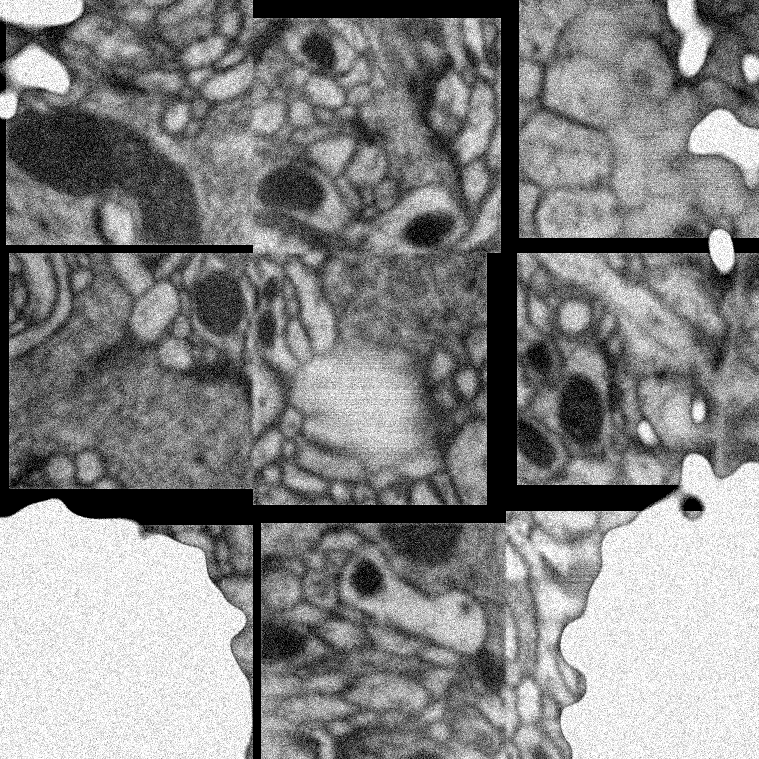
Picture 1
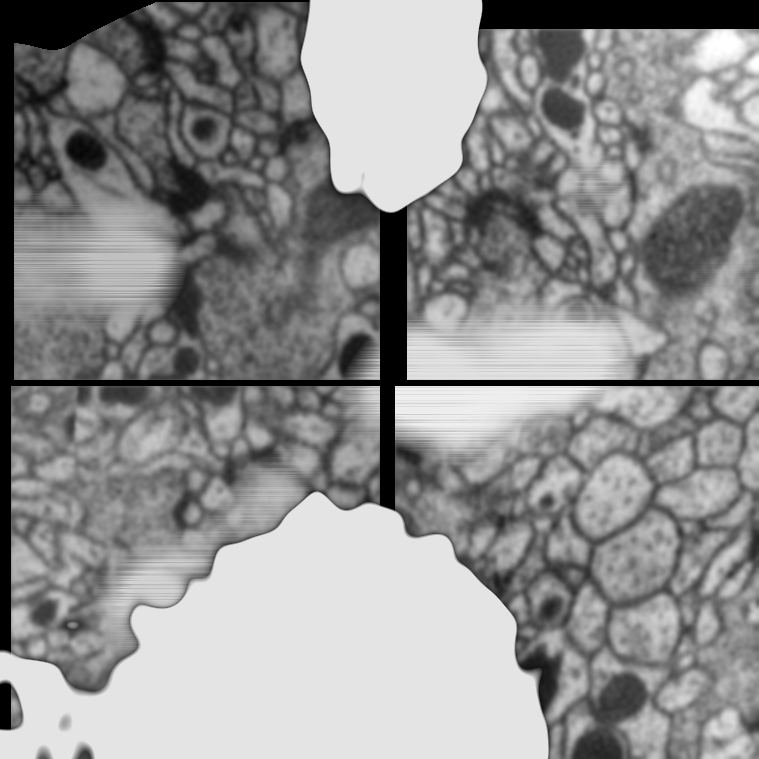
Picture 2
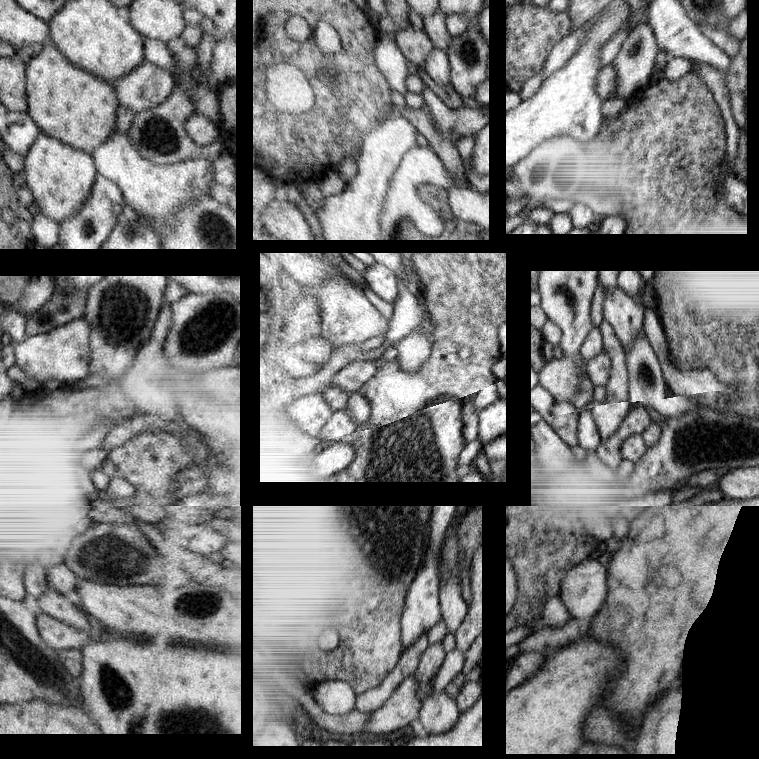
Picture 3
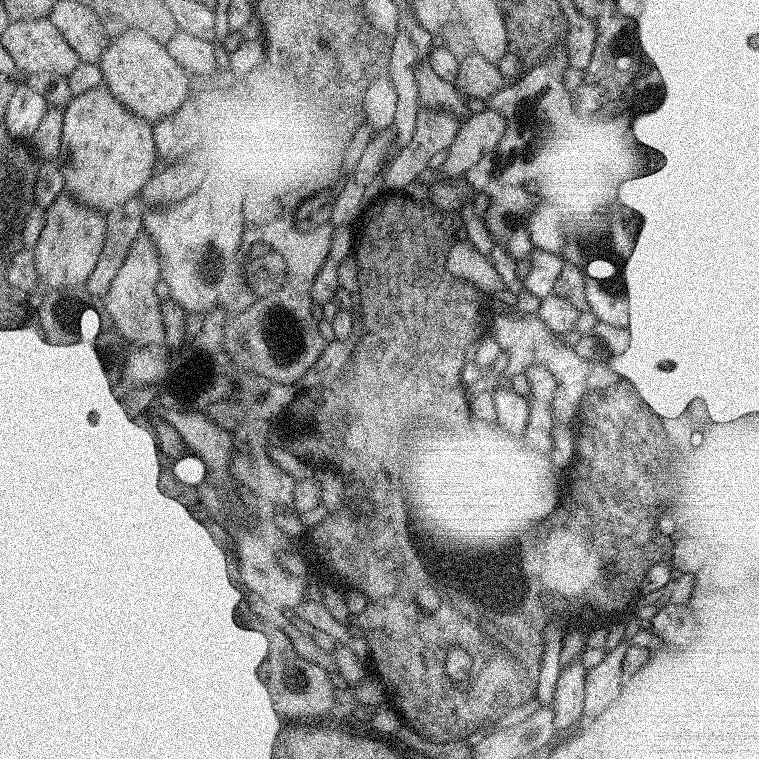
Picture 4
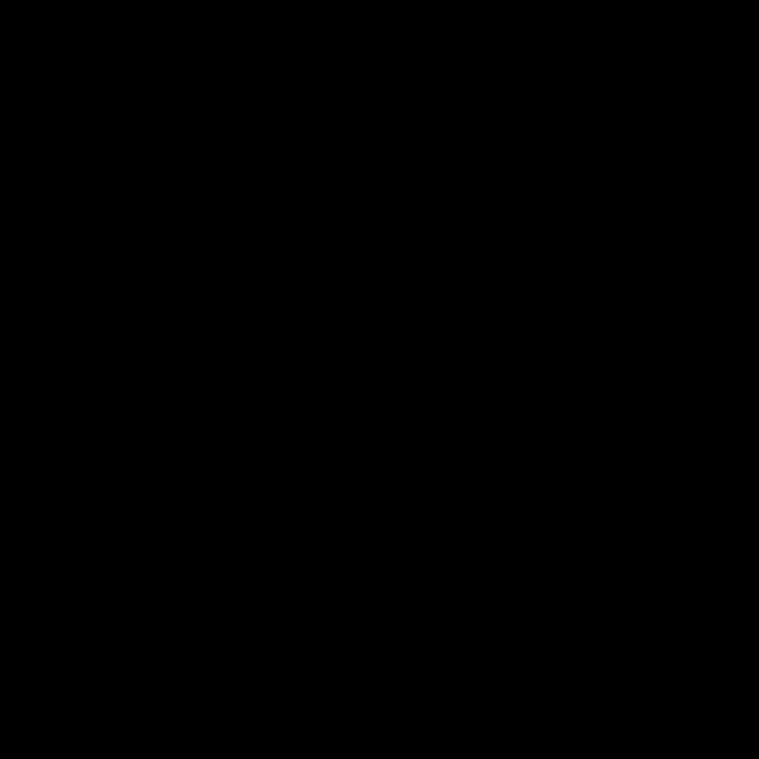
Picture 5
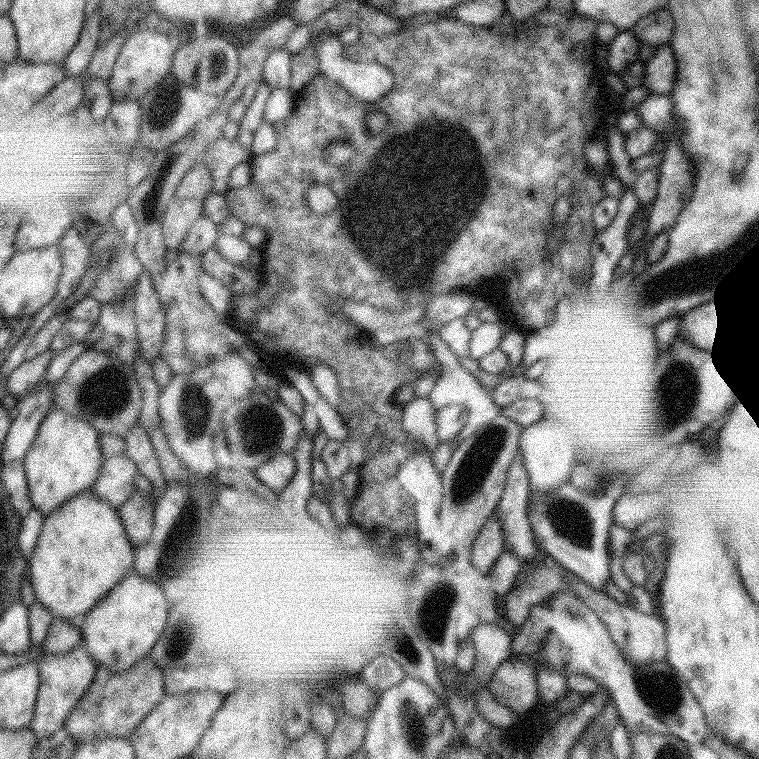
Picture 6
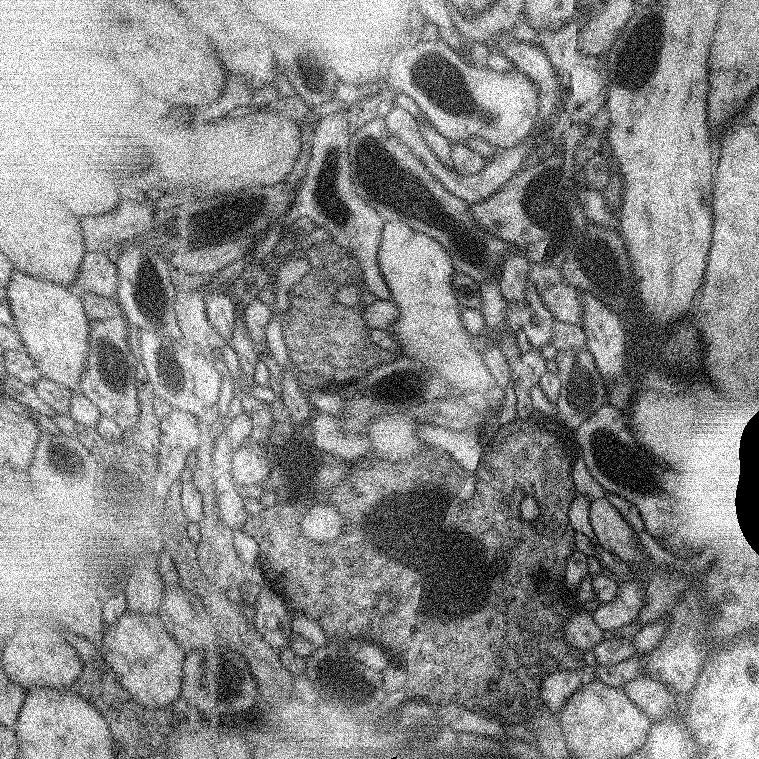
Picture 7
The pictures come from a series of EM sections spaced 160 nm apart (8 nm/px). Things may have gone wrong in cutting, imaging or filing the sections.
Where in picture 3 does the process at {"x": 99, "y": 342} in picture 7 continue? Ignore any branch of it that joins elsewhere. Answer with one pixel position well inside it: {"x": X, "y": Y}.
{"x": 58, "y": 357}

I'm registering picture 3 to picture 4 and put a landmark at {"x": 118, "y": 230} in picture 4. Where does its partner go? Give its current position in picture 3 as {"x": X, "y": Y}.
{"x": 107, "y": 193}

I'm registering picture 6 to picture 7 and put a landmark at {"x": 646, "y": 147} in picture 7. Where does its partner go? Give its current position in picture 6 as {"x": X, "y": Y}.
{"x": 682, "y": 573}

